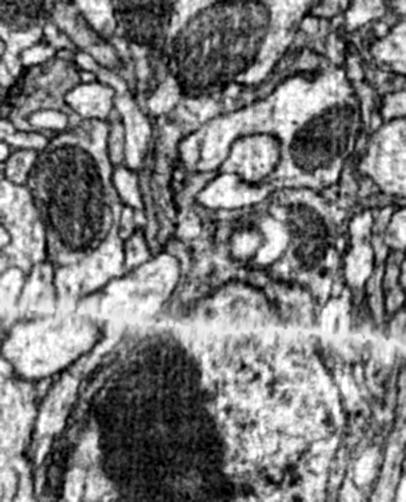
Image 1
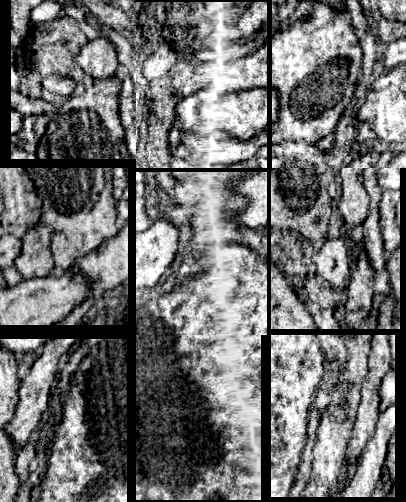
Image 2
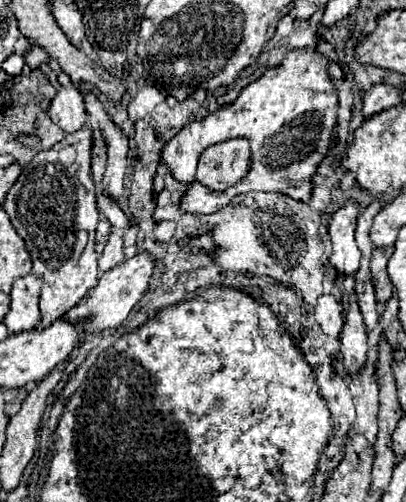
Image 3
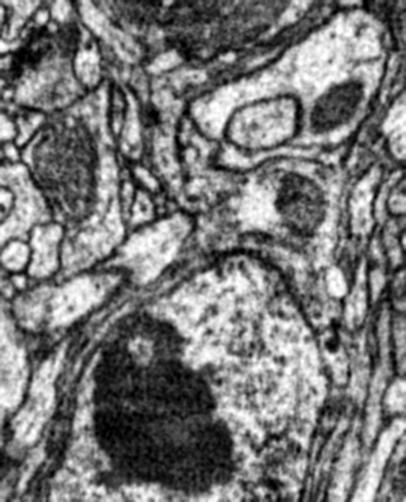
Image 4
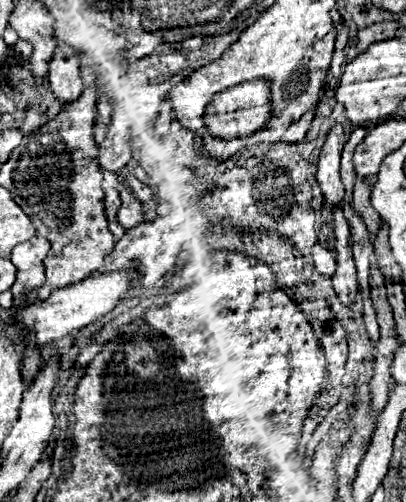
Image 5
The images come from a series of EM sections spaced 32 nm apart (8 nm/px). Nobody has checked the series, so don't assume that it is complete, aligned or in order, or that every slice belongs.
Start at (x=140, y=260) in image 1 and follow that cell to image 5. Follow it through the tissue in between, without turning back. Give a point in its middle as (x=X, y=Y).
(x=131, y=213)

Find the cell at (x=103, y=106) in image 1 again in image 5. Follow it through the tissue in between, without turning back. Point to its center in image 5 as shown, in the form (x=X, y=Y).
(x=65, y=83)

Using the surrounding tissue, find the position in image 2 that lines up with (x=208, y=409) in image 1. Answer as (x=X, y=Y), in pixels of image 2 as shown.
(x=190, y=371)

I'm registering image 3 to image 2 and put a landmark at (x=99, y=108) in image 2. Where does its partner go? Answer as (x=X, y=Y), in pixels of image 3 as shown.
(x=69, y=163)

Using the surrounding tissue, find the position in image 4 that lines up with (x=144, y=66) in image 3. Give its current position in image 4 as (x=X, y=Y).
(x=161, y=32)

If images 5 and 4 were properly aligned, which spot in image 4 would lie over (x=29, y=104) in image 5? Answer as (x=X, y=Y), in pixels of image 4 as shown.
(x=55, y=84)

